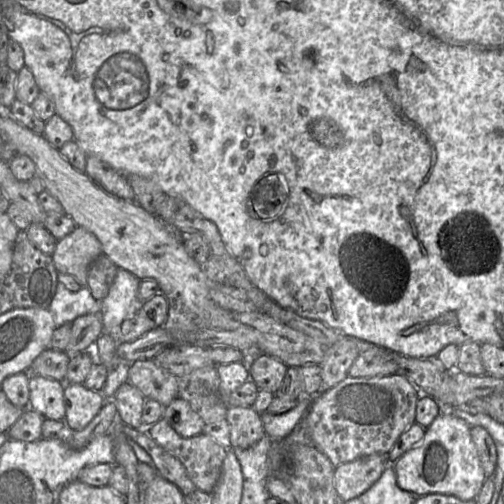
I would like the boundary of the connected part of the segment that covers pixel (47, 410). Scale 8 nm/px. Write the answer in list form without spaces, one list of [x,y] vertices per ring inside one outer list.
[[[30,375],[28,407],[46,419],[64,420],[64,386],[65,382]]]

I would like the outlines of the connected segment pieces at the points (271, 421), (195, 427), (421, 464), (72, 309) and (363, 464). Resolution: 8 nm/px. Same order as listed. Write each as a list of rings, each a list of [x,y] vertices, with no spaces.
[[[303,396],[293,409],[283,414],[262,413],[261,420],[266,432],[272,440],[284,439],[296,427],[311,406],[311,397]]]
[[[175,398],[164,409],[164,418],[182,437],[192,437],[203,433],[206,423],[185,399]]]
[[[441,412],[426,428],[421,444],[405,452],[393,464],[398,486],[417,497],[438,493],[463,501],[474,500],[486,476],[470,429],[463,419]]]
[[[58,282],[48,310],[57,328],[66,323],[72,323],[79,316],[101,312],[101,301],[92,296],[86,285],[76,292],[71,292]]]
[[[373,454],[335,467],[334,485],[345,501],[367,491],[388,466],[387,454]]]

